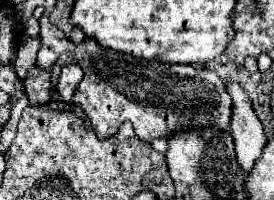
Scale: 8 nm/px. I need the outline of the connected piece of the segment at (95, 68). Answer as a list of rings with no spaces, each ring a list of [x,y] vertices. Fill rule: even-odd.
[[[94,38],[74,44],[72,54],[84,70],[84,78],[76,86],[72,100],[86,112],[98,138],[114,136],[124,120],[132,122],[138,138],[144,142],[152,142],[158,136],[168,138],[176,130],[186,128],[230,128],[232,100],[220,76],[208,68],[200,70],[188,64],[164,64],[120,54],[102,48]]]

